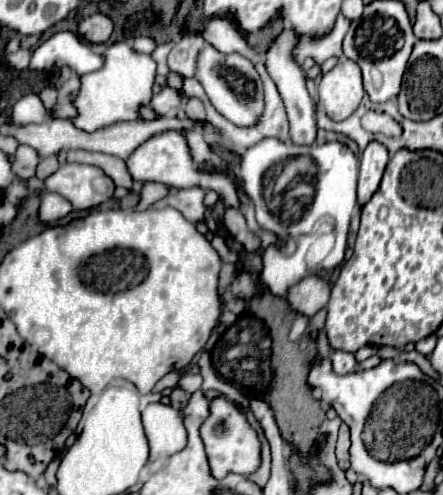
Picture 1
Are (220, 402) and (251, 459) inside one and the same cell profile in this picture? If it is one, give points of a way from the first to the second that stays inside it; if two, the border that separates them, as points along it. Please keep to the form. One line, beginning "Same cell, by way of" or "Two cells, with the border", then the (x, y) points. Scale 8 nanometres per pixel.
Same cell, by way of (234, 414), (248, 452)

